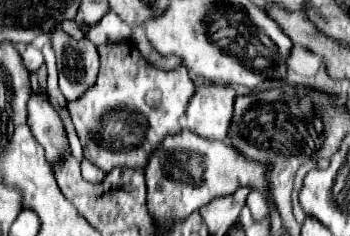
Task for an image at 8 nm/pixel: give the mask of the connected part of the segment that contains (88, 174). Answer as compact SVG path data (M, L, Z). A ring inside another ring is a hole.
M88 159L82 161L82 177L88 183L102 183L102 179L106 177L106 173L102 169L98 169L94 163L90 163Z

